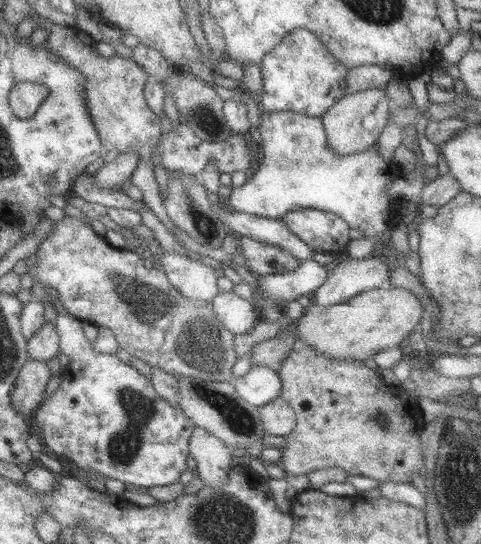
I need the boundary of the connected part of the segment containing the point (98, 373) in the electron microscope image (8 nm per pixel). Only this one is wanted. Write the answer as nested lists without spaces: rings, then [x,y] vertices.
[[[63,312],[56,323],[68,374],[64,374],[64,384],[58,387],[58,392],[39,406],[35,416],[50,454],[73,465],[83,474],[98,472],[139,487],[152,488],[178,482],[178,478],[188,470],[191,438],[196,427],[194,421],[186,416],[182,408],[174,408],[164,400],[157,393],[153,381],[141,370],[118,355],[100,352],[94,340],[88,340],[81,318]]]

